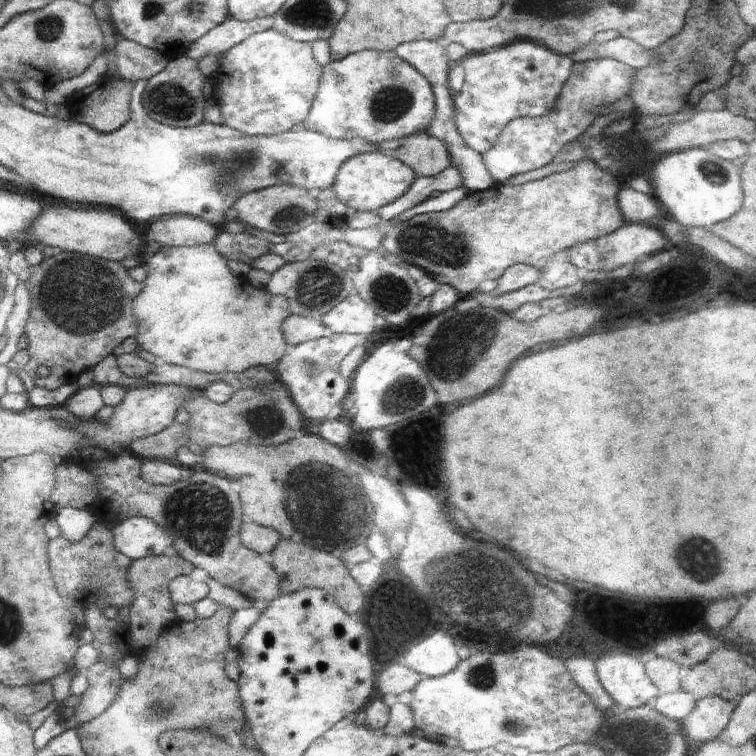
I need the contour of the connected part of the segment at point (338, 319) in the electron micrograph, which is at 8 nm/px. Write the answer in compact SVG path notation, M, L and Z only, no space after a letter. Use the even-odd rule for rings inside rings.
M352 294L342 300L336 308L322 316L322 324L330 330L348 334L372 334L374 332L374 310L358 296Z

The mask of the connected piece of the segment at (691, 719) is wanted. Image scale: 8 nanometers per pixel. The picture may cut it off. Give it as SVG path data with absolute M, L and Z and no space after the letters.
M718 696L702 698L683 722L688 738L702 742L716 738L726 728L732 710L734 704L728 700L722 700Z

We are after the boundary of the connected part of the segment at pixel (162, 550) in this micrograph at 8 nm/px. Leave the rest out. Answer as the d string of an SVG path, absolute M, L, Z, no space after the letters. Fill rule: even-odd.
M144 516L118 519L112 527L112 534L117 552L124 554L130 561L176 554L172 538L166 534L166 530Z

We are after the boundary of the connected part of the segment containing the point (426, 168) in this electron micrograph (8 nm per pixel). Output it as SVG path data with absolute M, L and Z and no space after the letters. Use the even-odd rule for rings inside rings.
M426 132L406 136L402 144L392 152L392 156L408 164L420 176L436 176L450 166L446 144Z

